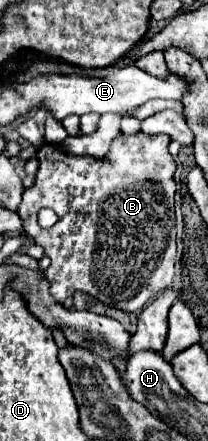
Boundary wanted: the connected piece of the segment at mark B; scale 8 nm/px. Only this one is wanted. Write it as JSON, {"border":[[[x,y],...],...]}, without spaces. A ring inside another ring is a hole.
{"border":[[[119,134],[105,158],[93,156],[69,156],[55,144],[43,144],[37,150],[39,170],[35,184],[25,188],[23,202],[19,206],[19,216],[25,222],[25,232],[35,244],[43,246],[45,256],[51,258],[51,266],[45,270],[49,280],[49,292],[57,302],[75,292],[85,292],[107,306],[139,312],[157,294],[167,290],[173,282],[177,244],[175,244],[175,170],[177,164],[169,154],[171,138],[165,134],[149,136]],[[41,208],[51,208],[59,220],[53,228],[43,230],[37,224],[37,212]]]}

